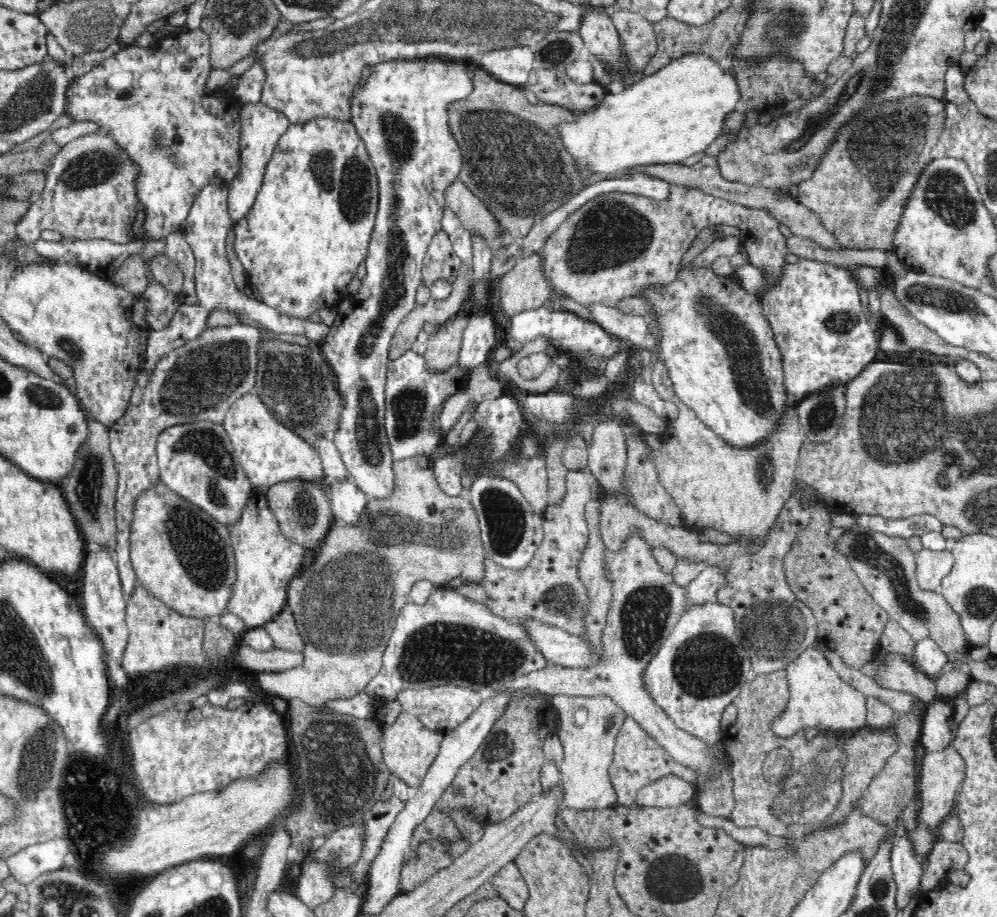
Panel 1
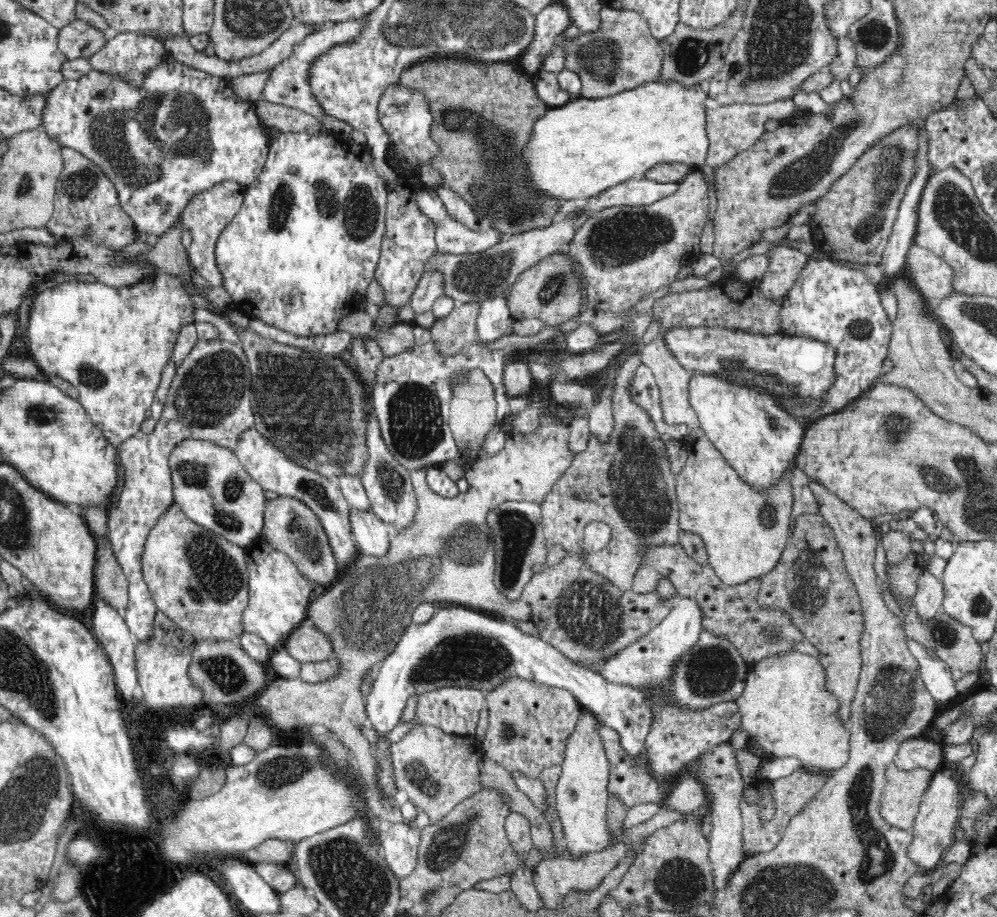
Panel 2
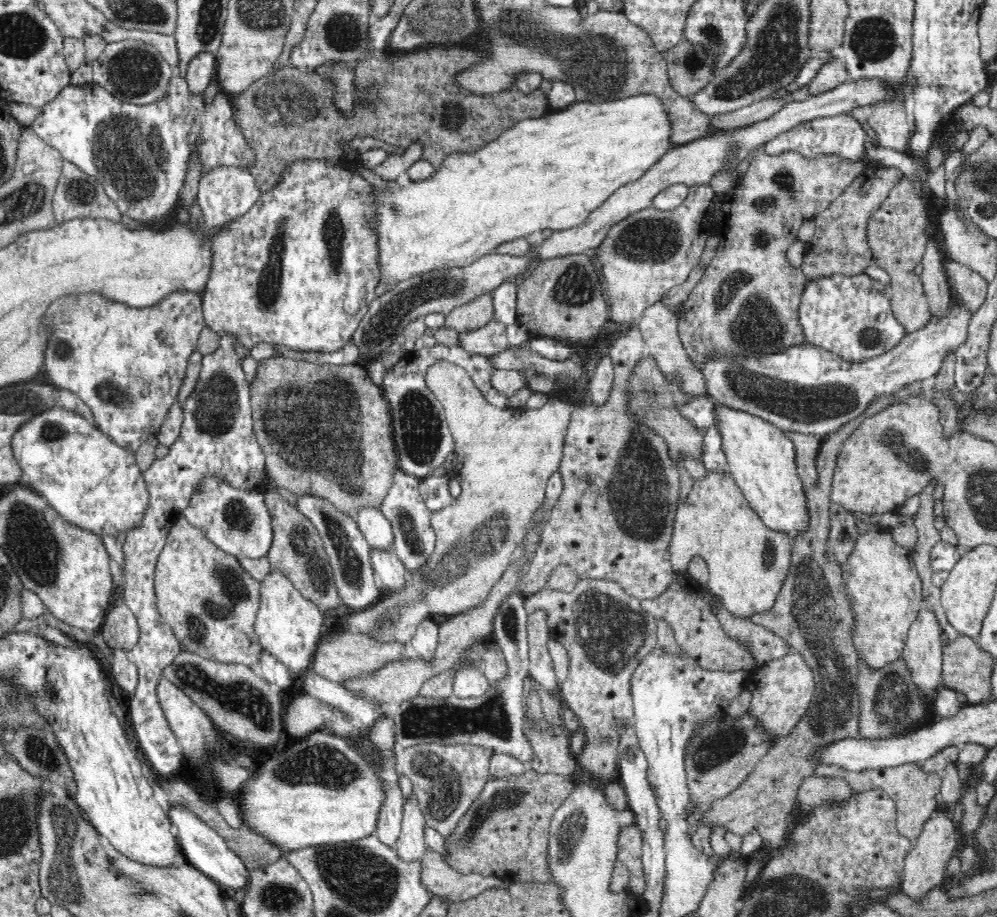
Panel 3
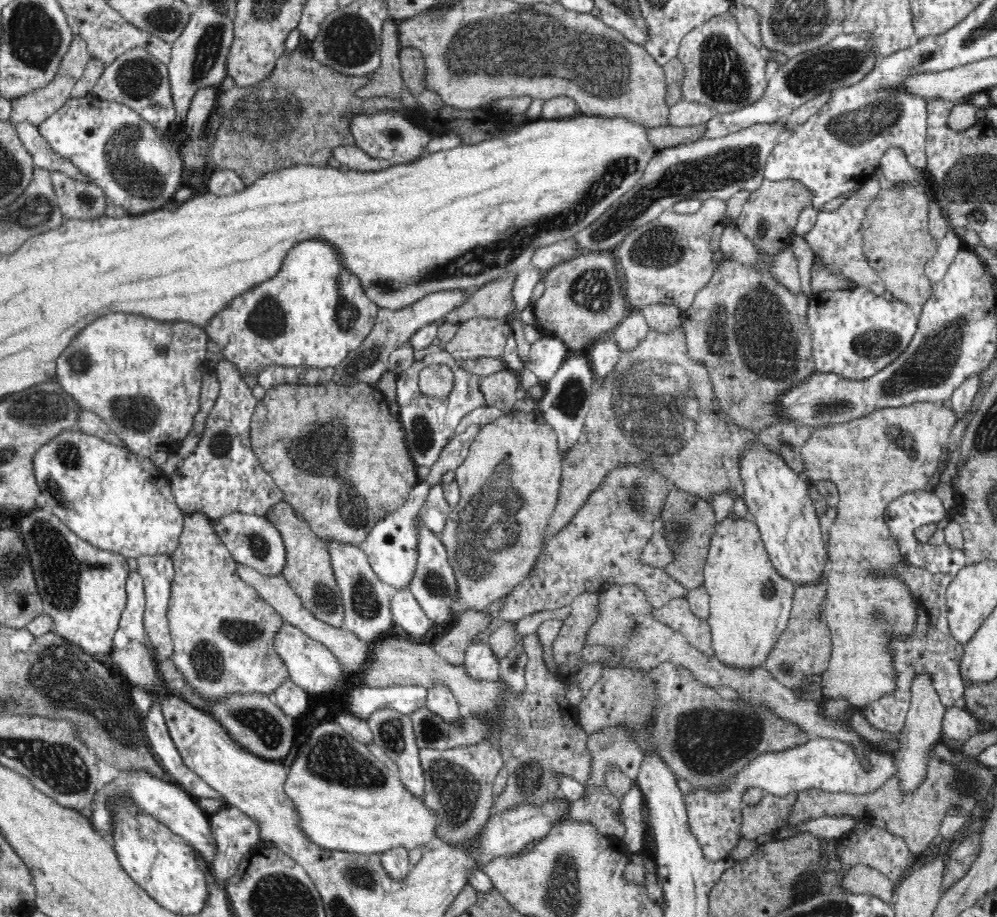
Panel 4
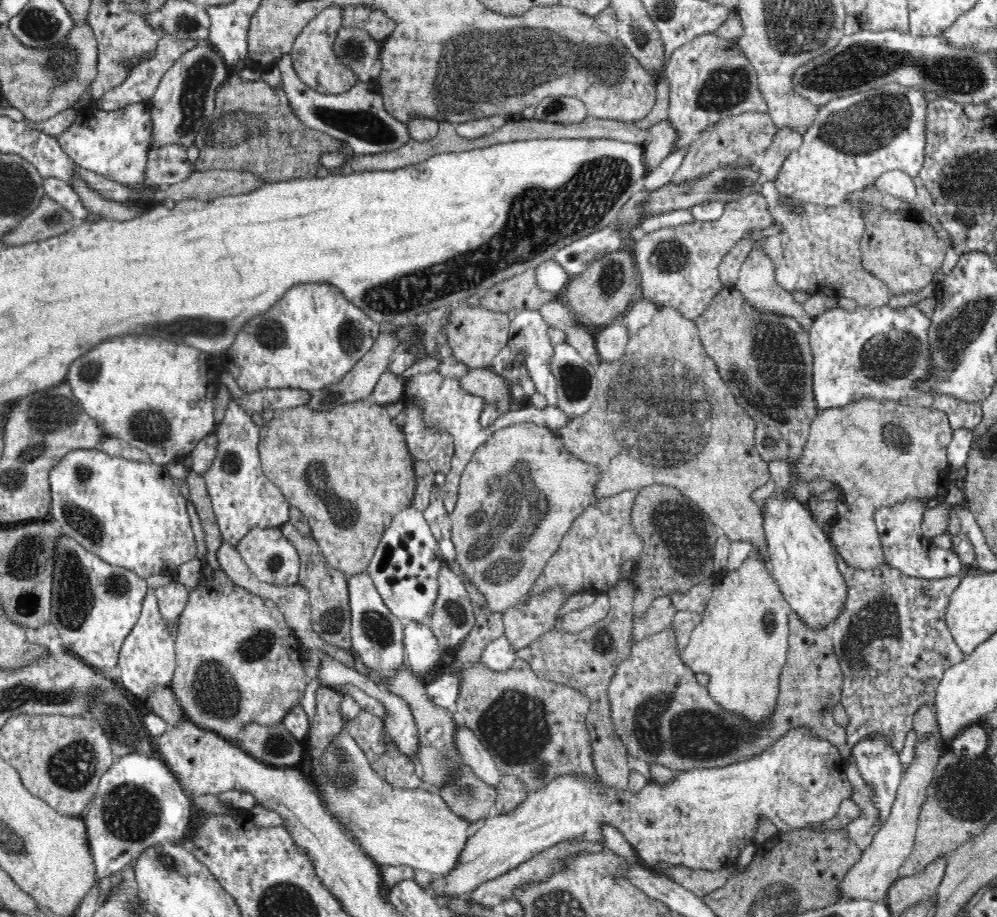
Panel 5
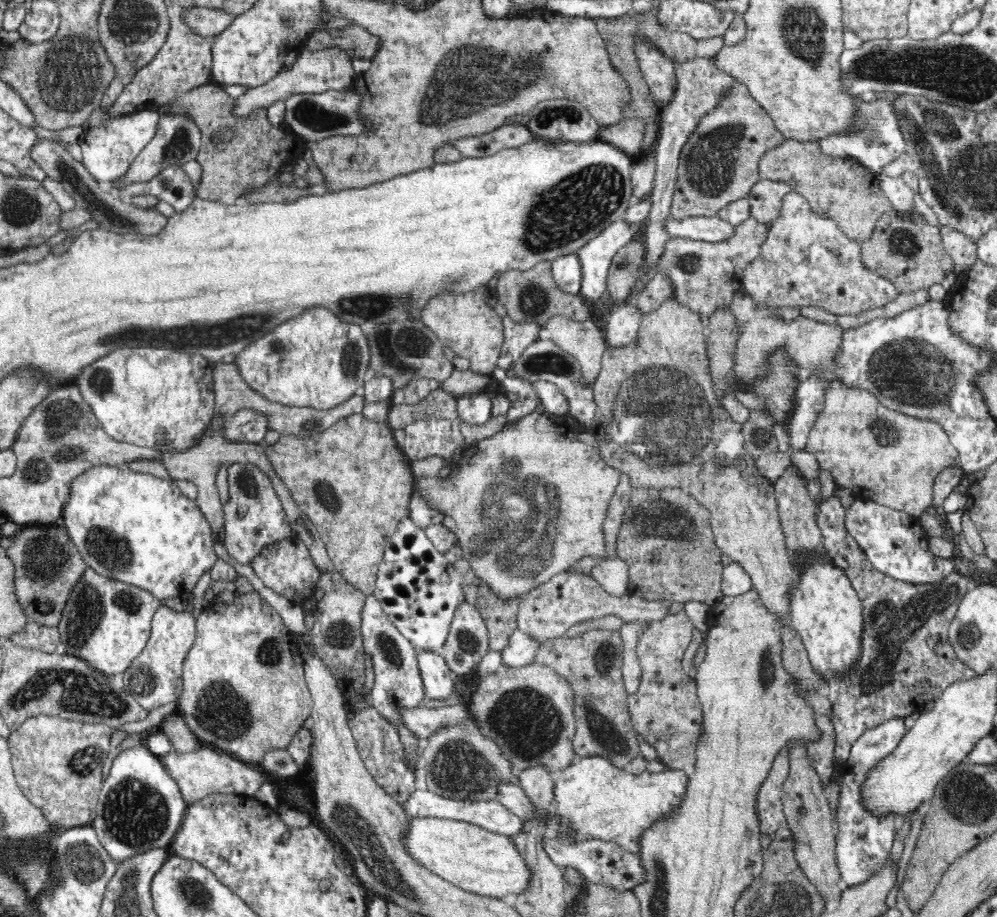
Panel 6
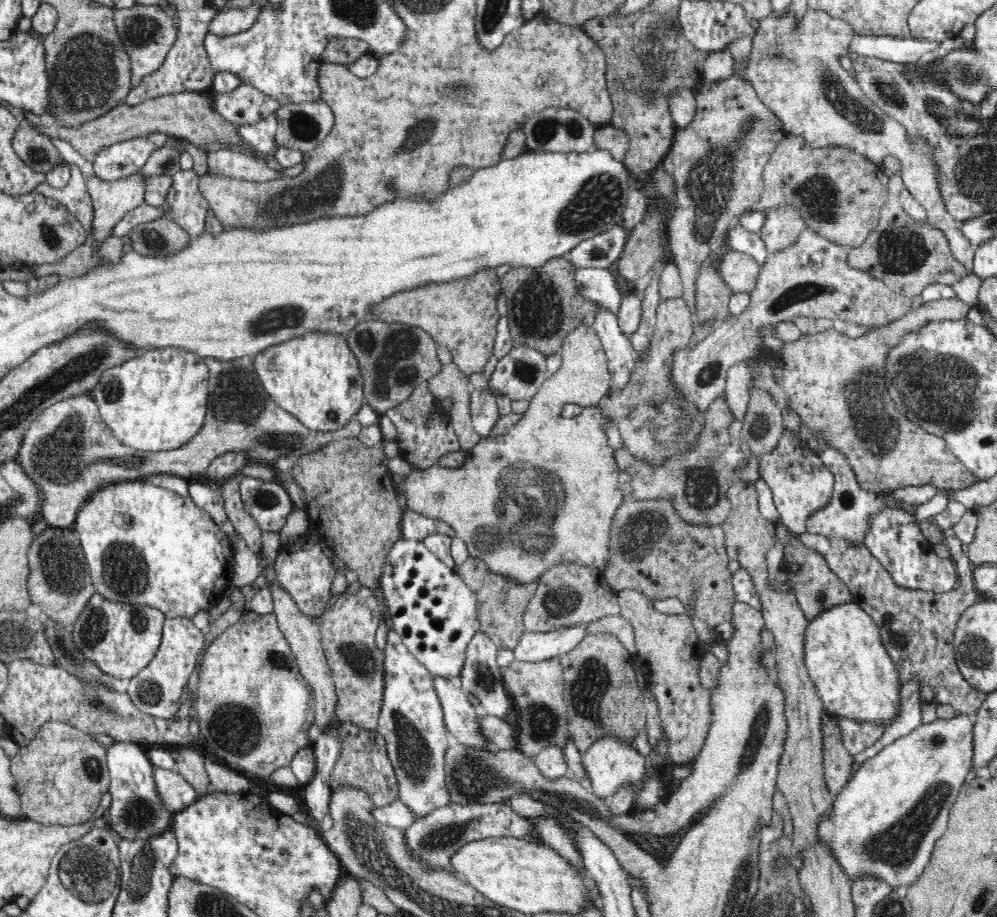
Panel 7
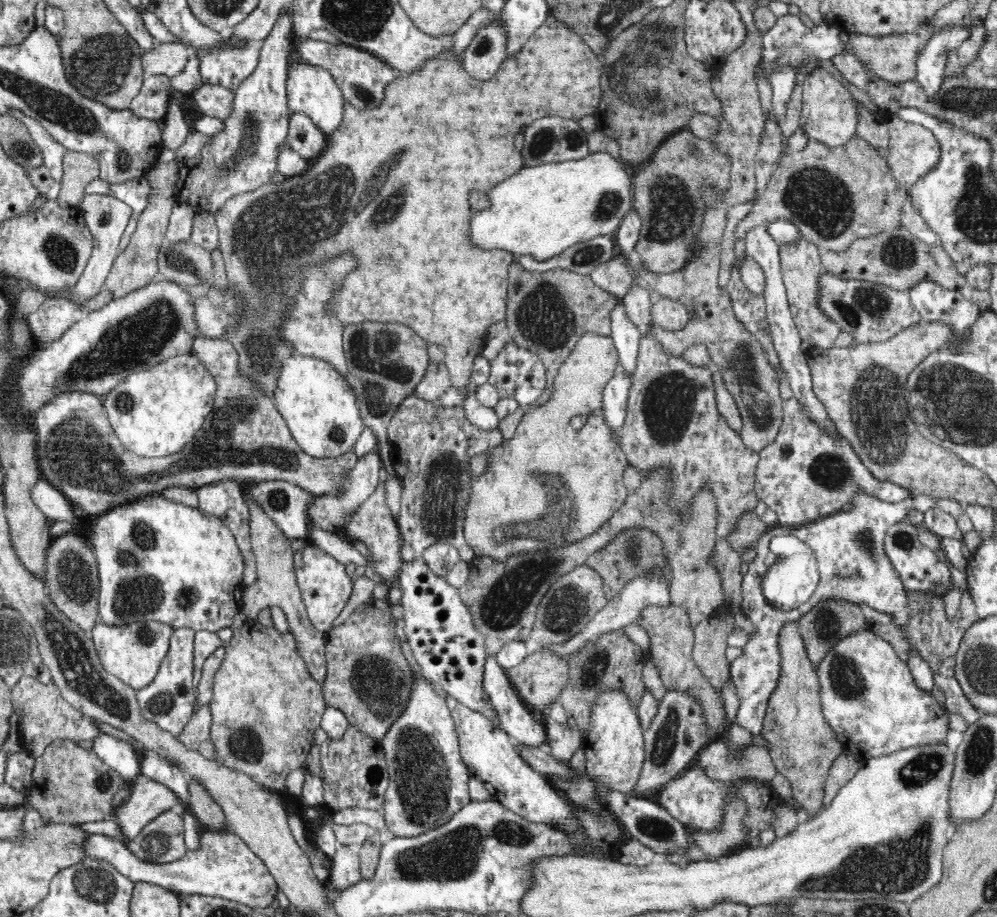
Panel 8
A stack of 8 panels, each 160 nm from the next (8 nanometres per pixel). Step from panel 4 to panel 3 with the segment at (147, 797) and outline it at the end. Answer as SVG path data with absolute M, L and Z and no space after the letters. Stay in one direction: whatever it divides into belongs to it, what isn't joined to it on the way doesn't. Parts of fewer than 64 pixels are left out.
M180 803L169 806L168 818L177 835L177 843L189 865L209 876L222 890L229 894L248 884L250 872L246 870L242 860L204 820L199 819L190 809L180 805Z

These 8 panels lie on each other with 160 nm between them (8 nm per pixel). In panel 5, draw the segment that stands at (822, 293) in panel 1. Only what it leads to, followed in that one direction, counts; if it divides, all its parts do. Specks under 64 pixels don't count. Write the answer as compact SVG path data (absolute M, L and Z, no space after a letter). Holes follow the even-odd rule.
M908 306L898 309L860 307L850 312L832 308L814 318L808 331L813 354L813 386L817 411L844 408L855 398L895 400L915 406L932 407L947 414L953 430L974 430L981 423L980 401L968 402L942 393L916 393L913 383L925 378L929 370L928 328L931 319ZM912 400L912 402L902 402Z

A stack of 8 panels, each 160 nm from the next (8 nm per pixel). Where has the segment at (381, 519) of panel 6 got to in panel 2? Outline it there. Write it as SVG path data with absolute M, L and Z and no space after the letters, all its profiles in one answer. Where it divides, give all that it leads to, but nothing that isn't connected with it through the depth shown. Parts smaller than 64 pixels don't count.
M251 327L236 334L249 362L255 429L264 438L270 438L275 446L279 446L288 458L295 459L300 466L319 471L332 480L340 474L354 474L360 479L360 470L364 468L366 458L364 418L368 401L365 400L365 386L362 386L361 380L348 368L348 363L320 351L302 350L264 338Z

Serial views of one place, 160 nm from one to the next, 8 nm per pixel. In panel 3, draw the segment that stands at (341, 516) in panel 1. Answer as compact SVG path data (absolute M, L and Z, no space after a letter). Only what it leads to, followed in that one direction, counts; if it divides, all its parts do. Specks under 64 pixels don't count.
M370 547L370 561L374 569L375 583L381 590L392 592L404 588L404 566L396 558L396 554L392 554L392 550Z

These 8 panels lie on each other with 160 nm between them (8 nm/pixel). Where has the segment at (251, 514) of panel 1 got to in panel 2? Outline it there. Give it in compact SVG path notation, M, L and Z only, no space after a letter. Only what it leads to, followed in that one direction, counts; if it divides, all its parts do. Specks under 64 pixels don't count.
M263 535L245 548L245 560L248 567L248 604L242 612L244 630L265 640L271 649L282 647L290 632L306 621L314 585L289 556L271 546Z

